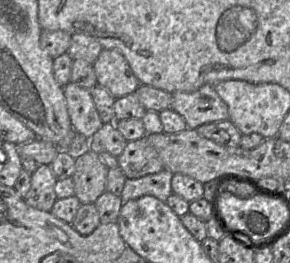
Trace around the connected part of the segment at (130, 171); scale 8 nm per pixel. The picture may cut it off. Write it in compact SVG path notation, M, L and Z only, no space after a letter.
M146 138L128 142L117 159L118 168L127 179L138 179L164 169L157 151Z

